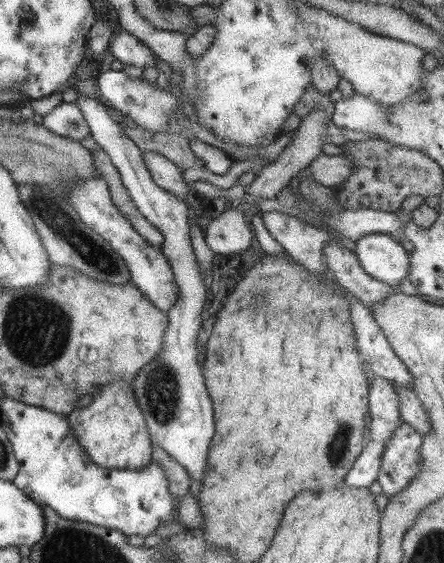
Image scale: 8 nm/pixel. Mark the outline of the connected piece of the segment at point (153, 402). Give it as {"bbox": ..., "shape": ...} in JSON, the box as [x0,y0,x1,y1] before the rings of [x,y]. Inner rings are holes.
{"bbox":[75,93,214,482],"shape":[[[79,93],[75,99],[77,110],[81,111],[89,125],[90,136],[109,156],[111,164],[120,174],[123,188],[130,196],[133,206],[162,234],[160,253],[166,258],[172,270],[178,292],[177,302],[173,303],[171,310],[165,313],[169,322],[163,332],[163,348],[160,348],[151,362],[141,366],[131,382],[131,387],[142,410],[152,445],[164,450],[185,469],[188,476],[201,482],[205,472],[209,442],[213,436],[214,410],[204,385],[201,368],[197,364],[195,339],[202,326],[201,311],[205,304],[207,288],[202,283],[202,274],[191,246],[187,205],[152,181],[144,165],[142,151],[125,136],[123,128],[109,117],[105,106],[101,103],[96,98],[89,98]]]}

